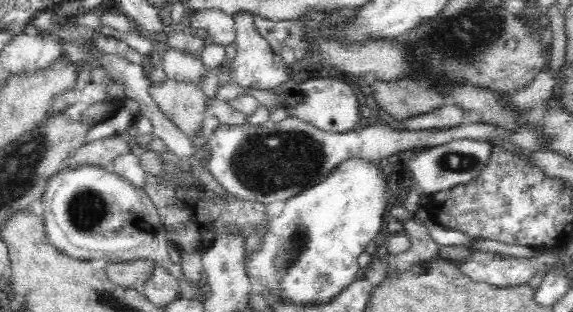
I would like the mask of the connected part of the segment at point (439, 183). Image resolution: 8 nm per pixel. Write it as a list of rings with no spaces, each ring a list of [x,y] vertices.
[[[459,139],[435,147],[422,148],[414,156],[404,155],[401,168],[409,171],[412,187],[429,196],[444,189],[453,189],[456,185],[467,183],[479,176],[491,160],[492,147],[491,142]]]

